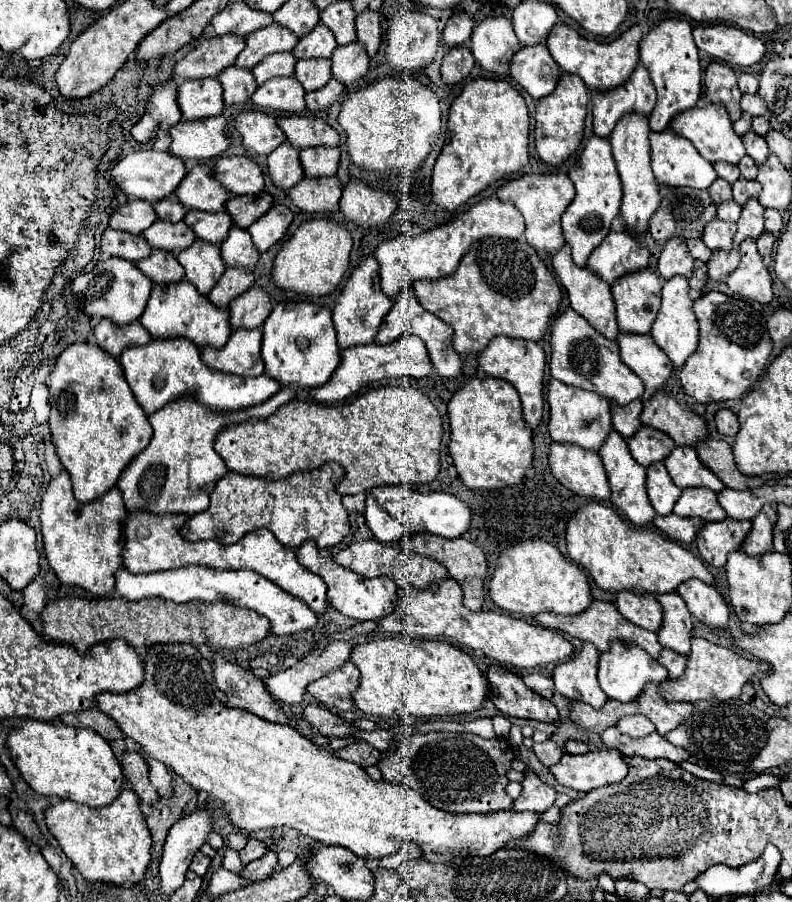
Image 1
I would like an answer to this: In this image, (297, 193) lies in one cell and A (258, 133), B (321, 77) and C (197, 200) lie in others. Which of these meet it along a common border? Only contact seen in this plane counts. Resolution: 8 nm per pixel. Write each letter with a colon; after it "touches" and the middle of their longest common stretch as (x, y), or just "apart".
A: apart
B: apart
C: apart

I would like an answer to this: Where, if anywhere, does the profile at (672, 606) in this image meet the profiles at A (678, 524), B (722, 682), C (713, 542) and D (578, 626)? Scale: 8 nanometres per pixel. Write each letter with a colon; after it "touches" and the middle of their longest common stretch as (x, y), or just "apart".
A: apart
B: touches (690, 648)
C: apart
D: touches (658, 640)

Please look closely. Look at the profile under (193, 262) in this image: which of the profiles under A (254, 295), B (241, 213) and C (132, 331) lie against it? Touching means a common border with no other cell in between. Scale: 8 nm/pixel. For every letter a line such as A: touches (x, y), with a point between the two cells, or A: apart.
A: apart
B: apart
C: apart

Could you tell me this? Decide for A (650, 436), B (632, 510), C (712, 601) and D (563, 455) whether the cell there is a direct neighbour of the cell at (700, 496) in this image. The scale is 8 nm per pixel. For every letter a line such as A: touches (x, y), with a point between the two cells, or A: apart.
A: apart
B: apart
C: apart
D: apart

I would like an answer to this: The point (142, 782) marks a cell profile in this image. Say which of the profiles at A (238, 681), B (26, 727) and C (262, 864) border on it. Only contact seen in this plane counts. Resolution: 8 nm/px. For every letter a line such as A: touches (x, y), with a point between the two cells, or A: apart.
A: apart
B: touches (122, 770)
C: apart

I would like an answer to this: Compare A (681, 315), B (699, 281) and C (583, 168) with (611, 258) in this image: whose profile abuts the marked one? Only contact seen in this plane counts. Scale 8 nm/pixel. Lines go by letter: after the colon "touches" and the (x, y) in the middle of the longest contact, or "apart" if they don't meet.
A: apart
B: apart
C: touches (595, 248)

